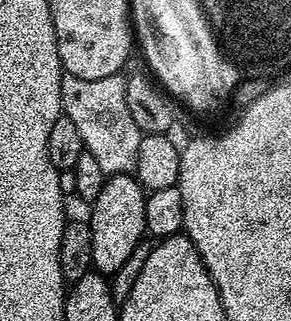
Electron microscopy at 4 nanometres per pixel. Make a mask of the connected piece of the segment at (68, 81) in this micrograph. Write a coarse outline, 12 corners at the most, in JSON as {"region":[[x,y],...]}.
{"region":[[61,78],[63,115],[105,175],[135,171],[145,133],[126,79]]}

